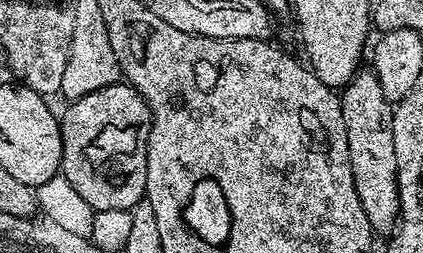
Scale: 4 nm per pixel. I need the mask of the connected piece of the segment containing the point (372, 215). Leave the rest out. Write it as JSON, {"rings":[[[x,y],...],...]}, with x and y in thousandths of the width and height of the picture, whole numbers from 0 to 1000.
{"rings":[[[856,269],[839,292],[804,372],[809,455],[823,522],[823,601],[832,632],[832,688],[842,711],[842,759],[875,874],[875,893],[896,925],[920,929],[943,889],[950,846],[950,779],[941,767],[941,621],[931,549],[931,439],[924,391],[913,383],[894,296],[882,273]]]}

